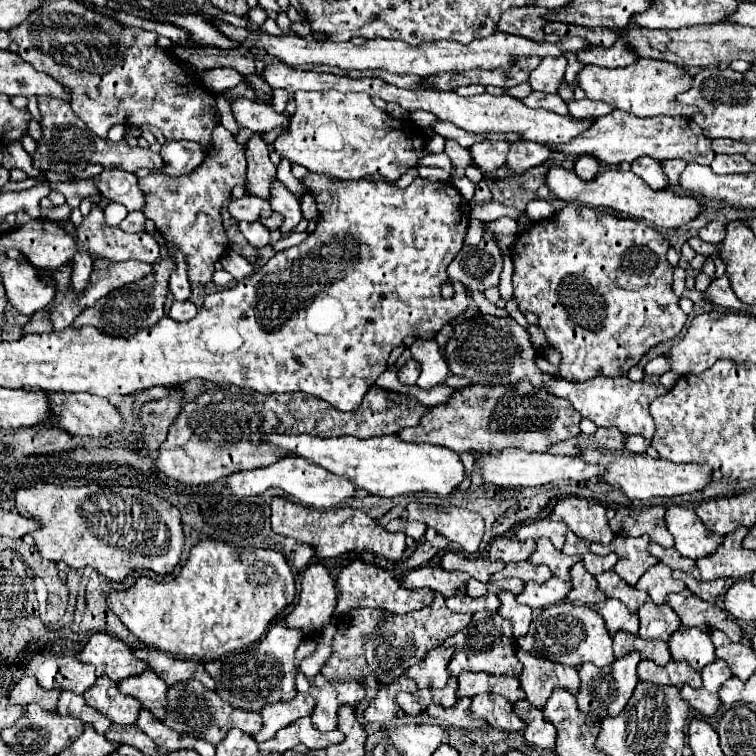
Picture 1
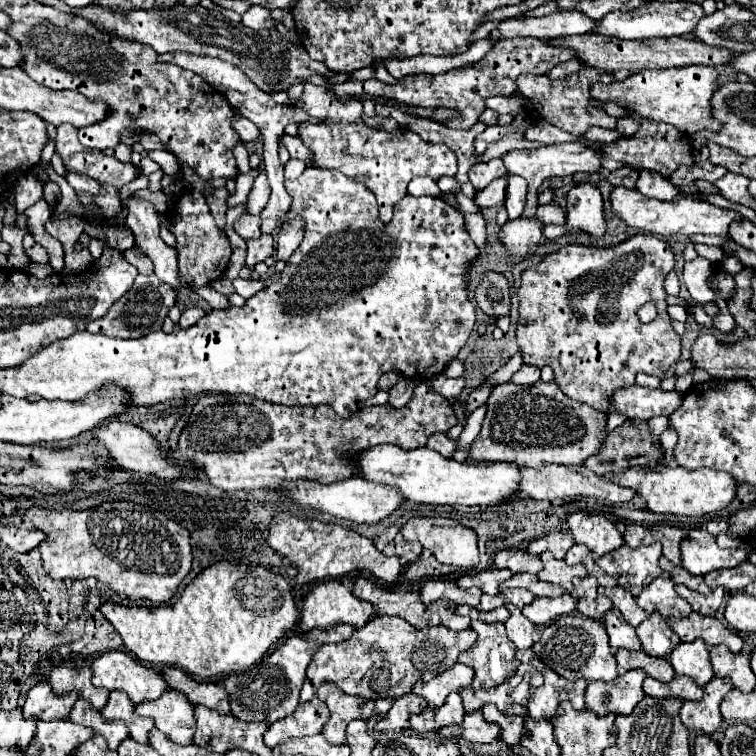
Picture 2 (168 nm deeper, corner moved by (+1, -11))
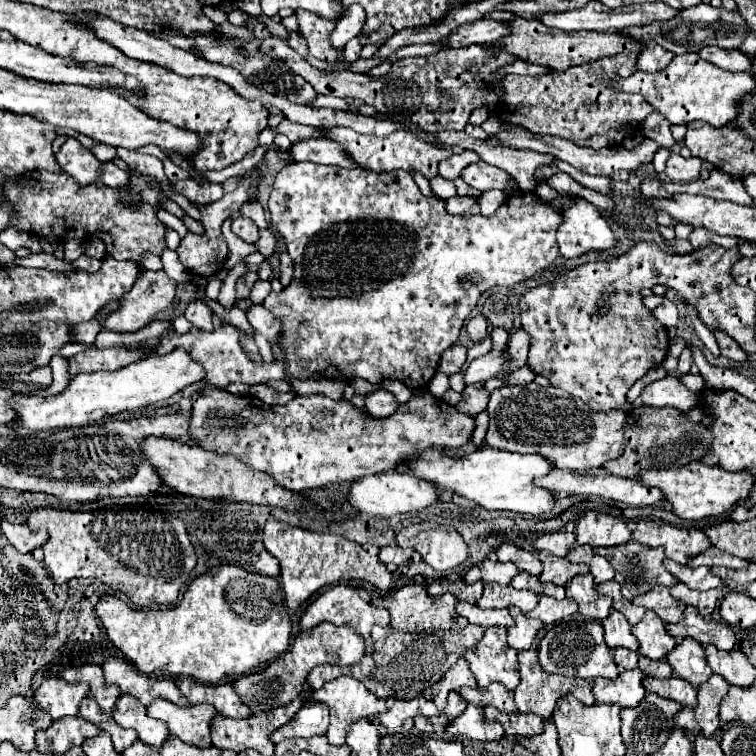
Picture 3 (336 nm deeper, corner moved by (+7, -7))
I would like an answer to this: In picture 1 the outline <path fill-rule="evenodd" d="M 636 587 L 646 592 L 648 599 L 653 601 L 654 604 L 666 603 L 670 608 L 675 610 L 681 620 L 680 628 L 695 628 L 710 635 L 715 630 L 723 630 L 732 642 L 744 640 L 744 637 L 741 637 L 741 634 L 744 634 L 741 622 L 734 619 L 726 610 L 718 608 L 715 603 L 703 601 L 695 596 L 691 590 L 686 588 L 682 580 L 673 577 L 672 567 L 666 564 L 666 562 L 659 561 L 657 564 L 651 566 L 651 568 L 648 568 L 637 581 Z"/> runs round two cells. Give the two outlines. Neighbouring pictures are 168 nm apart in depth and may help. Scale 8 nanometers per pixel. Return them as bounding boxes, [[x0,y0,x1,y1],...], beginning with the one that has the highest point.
[[636,561,685,604],[666,590,743,642]]

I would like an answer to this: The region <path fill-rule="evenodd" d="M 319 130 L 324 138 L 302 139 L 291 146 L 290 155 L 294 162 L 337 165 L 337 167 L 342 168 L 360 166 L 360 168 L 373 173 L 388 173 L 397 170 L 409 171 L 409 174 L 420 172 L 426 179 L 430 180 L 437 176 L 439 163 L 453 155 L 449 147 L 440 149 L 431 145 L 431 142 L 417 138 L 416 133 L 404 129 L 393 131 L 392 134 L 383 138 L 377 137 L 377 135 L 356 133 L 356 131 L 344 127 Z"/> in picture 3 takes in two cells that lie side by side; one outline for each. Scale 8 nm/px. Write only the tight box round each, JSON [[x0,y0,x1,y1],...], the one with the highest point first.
[[319,127,453,180],[291,138,355,168]]

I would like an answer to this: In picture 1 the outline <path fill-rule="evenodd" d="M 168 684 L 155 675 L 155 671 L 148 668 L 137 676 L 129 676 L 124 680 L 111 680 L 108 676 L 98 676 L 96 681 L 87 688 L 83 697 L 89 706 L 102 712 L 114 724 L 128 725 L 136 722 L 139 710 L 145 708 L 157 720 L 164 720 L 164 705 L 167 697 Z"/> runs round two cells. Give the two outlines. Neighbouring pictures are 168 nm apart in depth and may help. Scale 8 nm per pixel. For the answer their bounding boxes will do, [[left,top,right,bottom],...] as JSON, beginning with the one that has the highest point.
[[117,668,168,720],[83,675,142,724]]

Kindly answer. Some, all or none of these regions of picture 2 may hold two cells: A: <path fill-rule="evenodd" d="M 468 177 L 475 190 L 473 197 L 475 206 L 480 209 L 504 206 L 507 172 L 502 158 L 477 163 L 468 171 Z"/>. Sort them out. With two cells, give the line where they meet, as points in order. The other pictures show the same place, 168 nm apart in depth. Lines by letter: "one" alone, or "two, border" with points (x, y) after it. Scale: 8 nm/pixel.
A: two, border (506, 175), (503, 174), (493, 179), (482, 189), (475, 191)

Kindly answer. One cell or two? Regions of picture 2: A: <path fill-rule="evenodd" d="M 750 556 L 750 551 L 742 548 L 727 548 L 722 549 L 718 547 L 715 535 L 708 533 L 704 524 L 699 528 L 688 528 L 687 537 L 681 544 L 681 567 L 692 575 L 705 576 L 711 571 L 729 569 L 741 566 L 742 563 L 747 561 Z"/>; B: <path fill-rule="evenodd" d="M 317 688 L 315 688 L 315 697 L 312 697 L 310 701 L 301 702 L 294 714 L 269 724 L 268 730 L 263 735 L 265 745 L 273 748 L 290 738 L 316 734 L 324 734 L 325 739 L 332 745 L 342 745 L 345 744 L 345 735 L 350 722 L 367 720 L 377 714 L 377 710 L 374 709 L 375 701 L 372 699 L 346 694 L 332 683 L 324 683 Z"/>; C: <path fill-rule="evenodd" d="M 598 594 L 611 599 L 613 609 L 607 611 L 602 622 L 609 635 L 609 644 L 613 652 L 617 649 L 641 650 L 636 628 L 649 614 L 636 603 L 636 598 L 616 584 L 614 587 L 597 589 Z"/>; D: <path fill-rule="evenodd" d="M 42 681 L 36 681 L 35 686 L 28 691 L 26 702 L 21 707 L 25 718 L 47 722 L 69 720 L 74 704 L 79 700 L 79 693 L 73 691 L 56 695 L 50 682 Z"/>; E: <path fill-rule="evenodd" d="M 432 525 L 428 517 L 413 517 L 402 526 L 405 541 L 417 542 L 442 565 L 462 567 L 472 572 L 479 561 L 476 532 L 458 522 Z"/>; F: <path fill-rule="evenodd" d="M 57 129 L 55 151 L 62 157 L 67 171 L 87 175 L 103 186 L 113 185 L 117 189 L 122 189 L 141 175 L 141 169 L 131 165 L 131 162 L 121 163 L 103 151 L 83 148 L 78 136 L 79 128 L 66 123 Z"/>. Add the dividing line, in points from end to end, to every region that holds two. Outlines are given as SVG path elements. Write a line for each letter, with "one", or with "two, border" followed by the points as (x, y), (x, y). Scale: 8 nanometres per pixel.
A: one
B: two, border (315, 696), (327, 706), (330, 714), (329, 719), (320, 731), (321, 733)
C: two, border (613, 608), (617, 608), (623, 618), (635, 628)
D: one
E: one
F: one

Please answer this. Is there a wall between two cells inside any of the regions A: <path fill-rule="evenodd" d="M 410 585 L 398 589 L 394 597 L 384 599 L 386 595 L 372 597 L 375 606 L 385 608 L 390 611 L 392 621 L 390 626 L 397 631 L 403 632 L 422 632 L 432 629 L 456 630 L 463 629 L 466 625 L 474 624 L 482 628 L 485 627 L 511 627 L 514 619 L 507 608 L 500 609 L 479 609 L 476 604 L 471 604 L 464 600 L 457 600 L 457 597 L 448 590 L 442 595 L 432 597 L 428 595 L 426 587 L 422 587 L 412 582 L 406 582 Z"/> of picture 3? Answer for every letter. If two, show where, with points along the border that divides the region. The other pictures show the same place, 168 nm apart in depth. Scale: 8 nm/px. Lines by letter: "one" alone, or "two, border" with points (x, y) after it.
A: two, border (457, 600), (454, 610), (469, 623)

